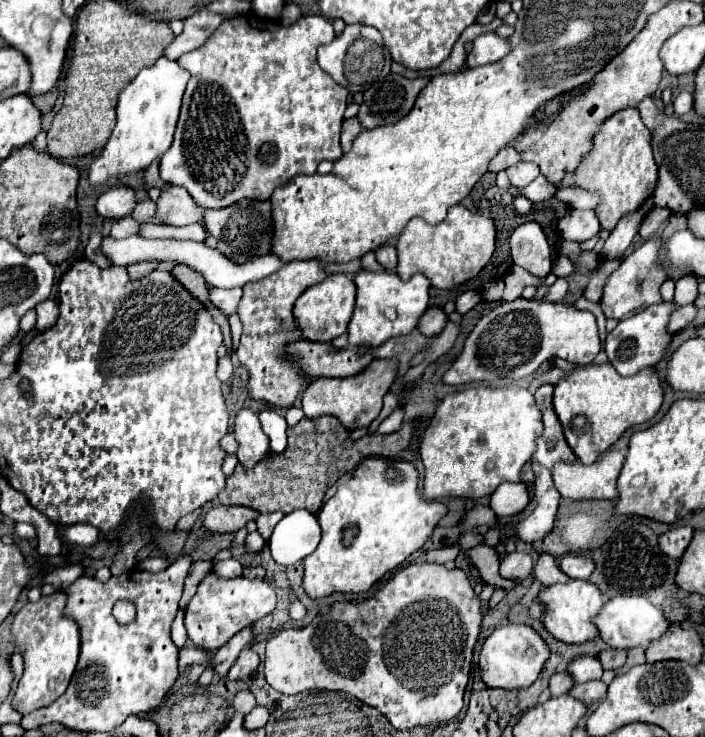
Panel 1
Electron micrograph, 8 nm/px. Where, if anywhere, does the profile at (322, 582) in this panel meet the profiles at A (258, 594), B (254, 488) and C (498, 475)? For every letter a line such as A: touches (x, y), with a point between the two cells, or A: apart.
A: apart
B: touches (375, 456)
C: touches (423, 494)

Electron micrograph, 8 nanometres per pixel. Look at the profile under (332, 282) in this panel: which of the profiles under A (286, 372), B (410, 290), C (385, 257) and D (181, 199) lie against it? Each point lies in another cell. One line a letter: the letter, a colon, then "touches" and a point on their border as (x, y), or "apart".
A: touches (297, 299)
B: touches (354, 302)
C: apart
D: apart

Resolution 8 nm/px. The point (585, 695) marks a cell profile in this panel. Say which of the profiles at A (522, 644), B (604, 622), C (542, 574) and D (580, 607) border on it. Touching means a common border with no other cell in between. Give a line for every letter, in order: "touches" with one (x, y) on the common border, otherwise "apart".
A: apart
B: apart
C: apart
D: apart

